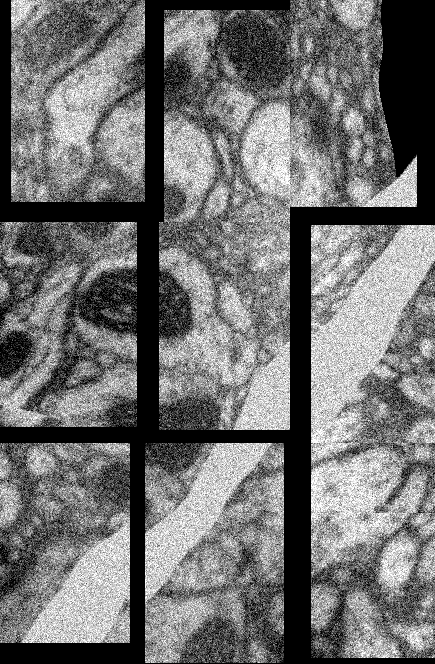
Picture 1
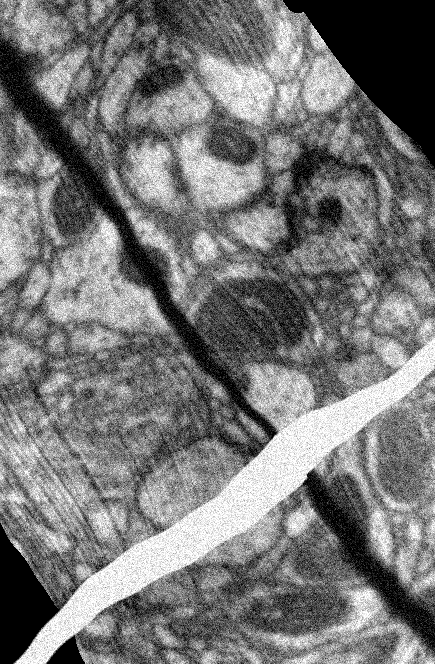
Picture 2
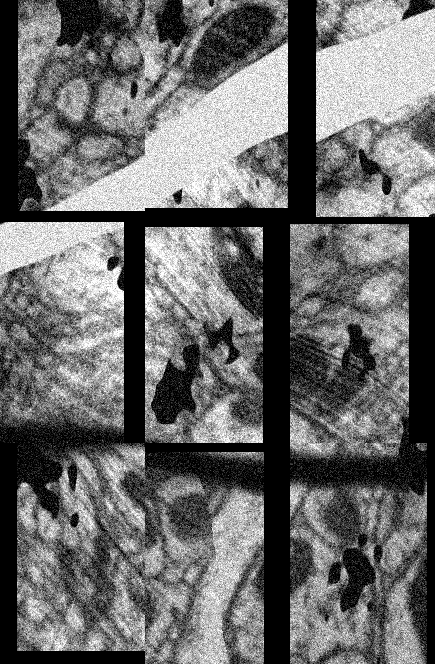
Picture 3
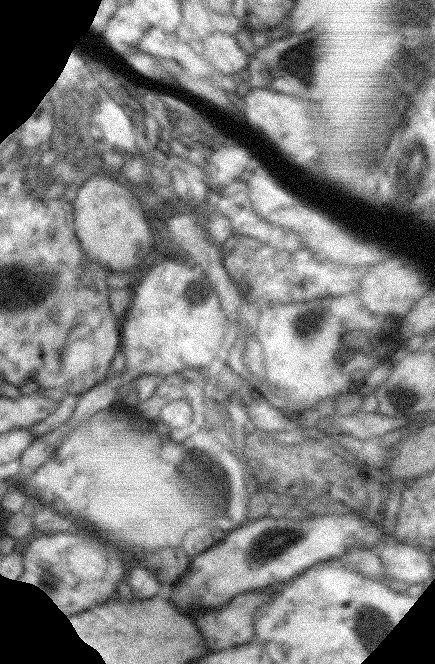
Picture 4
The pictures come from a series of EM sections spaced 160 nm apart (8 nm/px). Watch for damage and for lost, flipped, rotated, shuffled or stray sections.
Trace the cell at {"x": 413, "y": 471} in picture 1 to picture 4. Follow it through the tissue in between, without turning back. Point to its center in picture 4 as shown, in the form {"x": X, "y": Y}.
{"x": 134, "y": 18}

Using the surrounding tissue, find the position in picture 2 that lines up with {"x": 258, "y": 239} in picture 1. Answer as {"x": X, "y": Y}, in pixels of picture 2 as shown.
{"x": 147, "y": 390}

